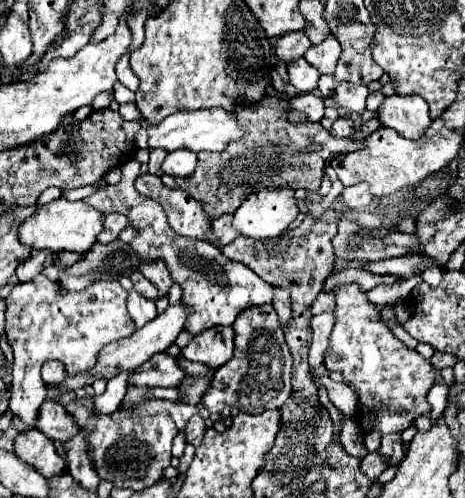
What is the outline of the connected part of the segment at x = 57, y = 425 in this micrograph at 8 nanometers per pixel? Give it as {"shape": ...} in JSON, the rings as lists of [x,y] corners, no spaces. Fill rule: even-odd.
{"shape":[[[44,401],[38,415],[38,429],[48,435],[52,441],[68,441],[80,429],[74,423],[72,415],[60,401]]]}

